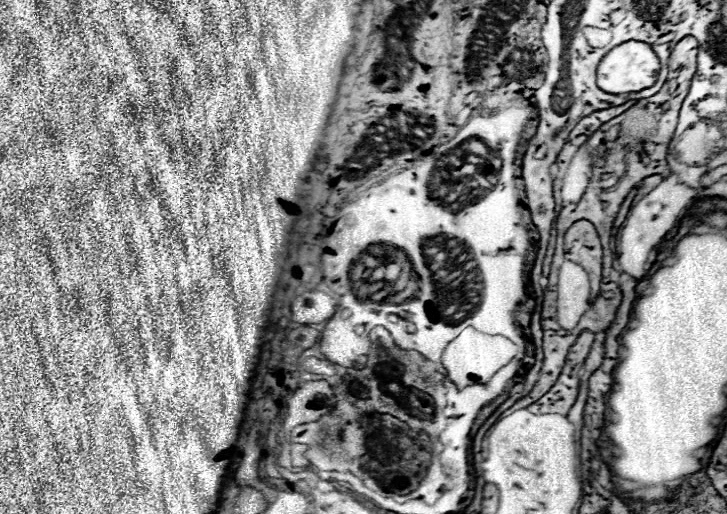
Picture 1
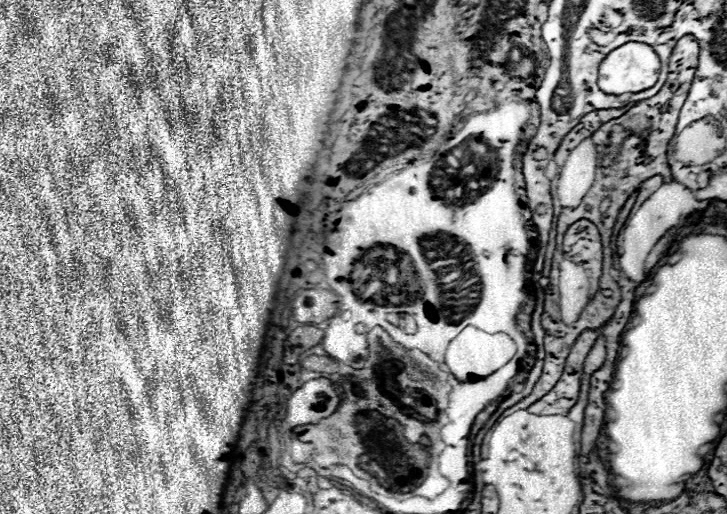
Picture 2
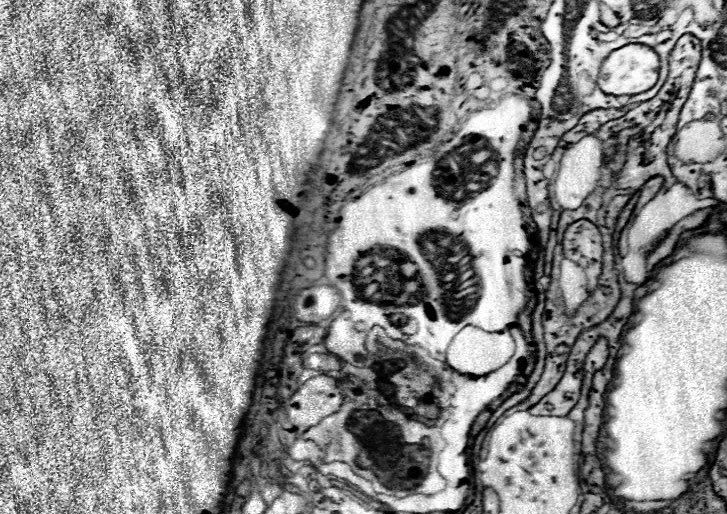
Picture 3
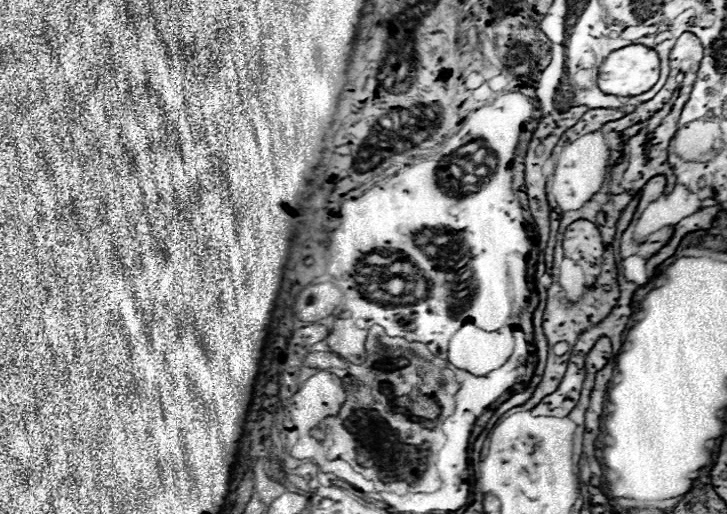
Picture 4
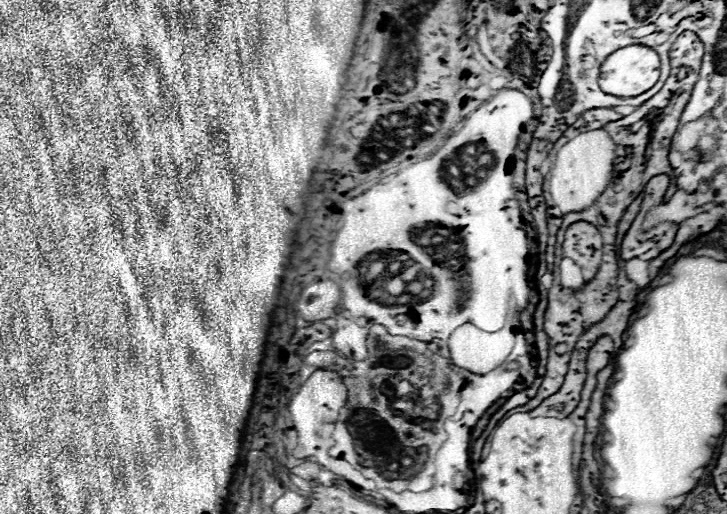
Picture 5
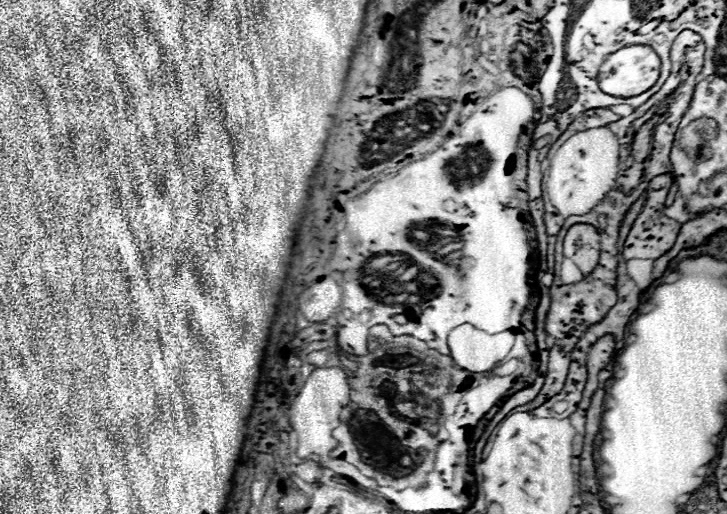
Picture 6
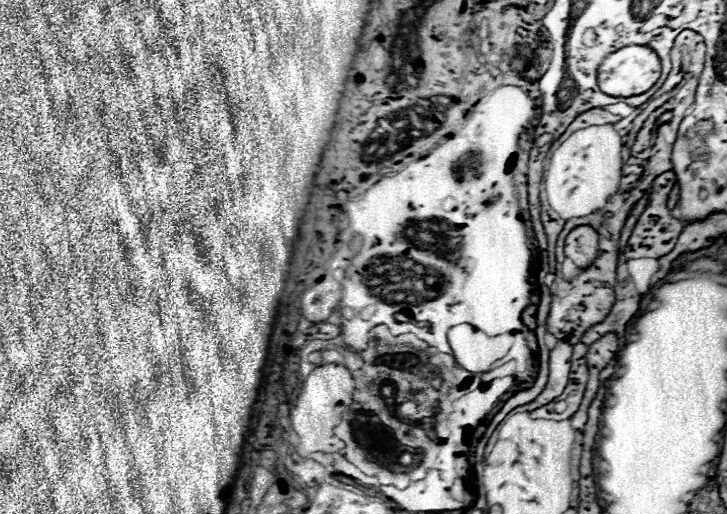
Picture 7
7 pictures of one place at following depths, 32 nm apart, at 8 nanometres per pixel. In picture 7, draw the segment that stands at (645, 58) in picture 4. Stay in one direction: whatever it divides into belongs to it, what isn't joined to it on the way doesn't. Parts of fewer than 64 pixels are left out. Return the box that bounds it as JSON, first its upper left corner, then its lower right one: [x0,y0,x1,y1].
[598,46,660,98]

